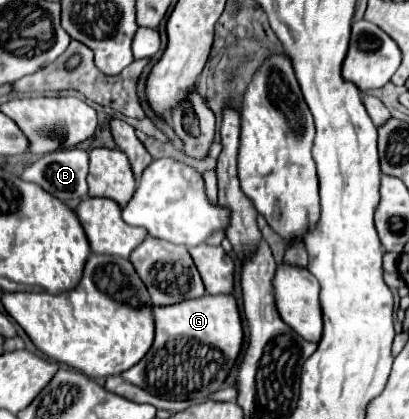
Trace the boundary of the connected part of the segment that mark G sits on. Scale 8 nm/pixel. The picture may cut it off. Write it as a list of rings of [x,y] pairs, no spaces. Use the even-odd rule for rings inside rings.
[[[204,295],[152,309],[156,337],[150,351],[120,377],[162,399],[202,399],[224,385],[242,347],[242,321],[232,295]]]

